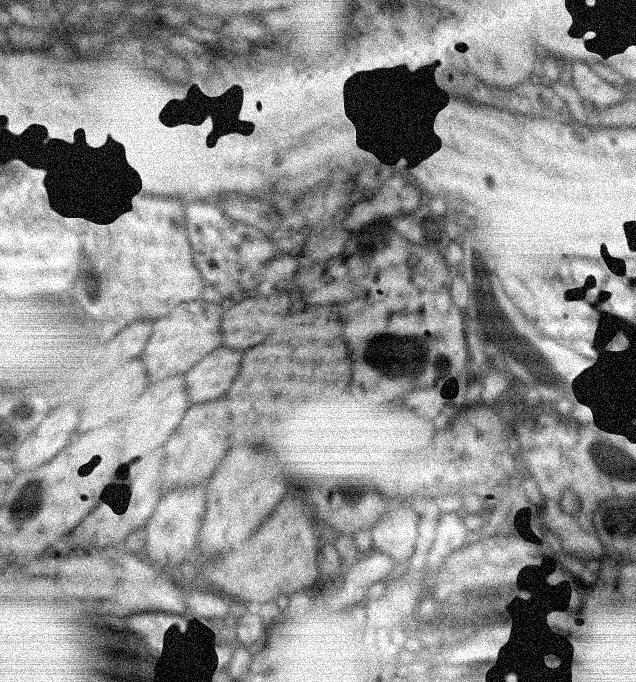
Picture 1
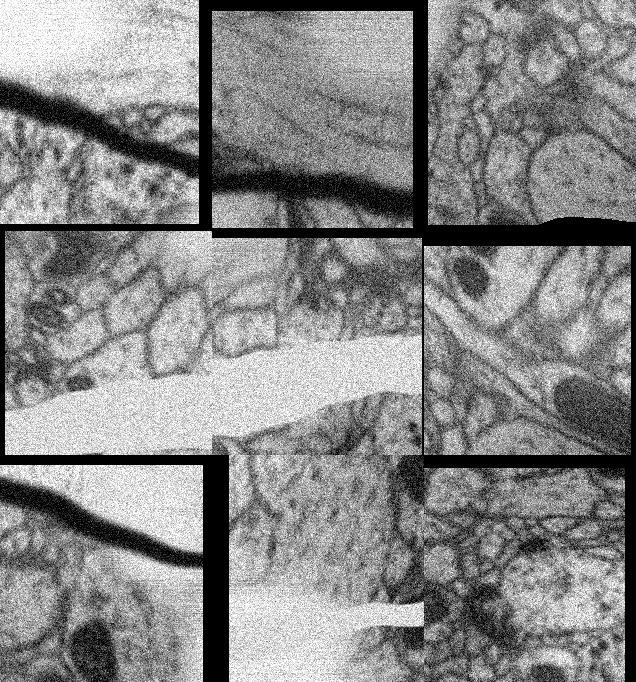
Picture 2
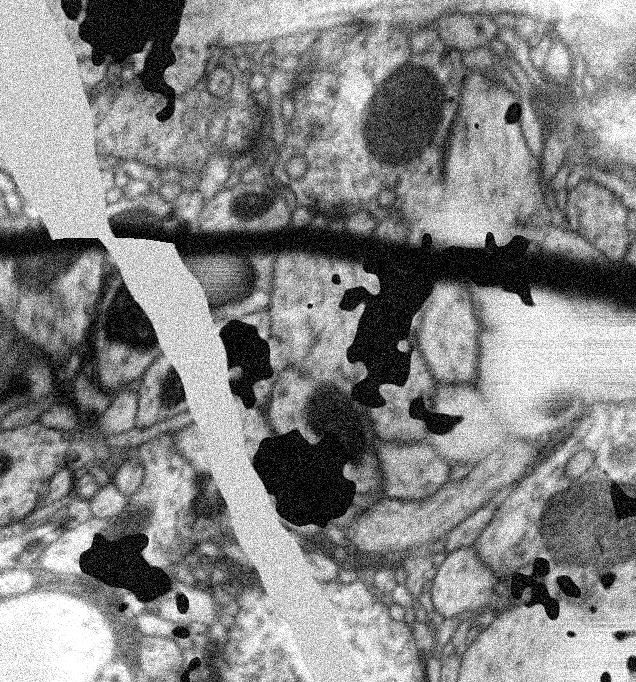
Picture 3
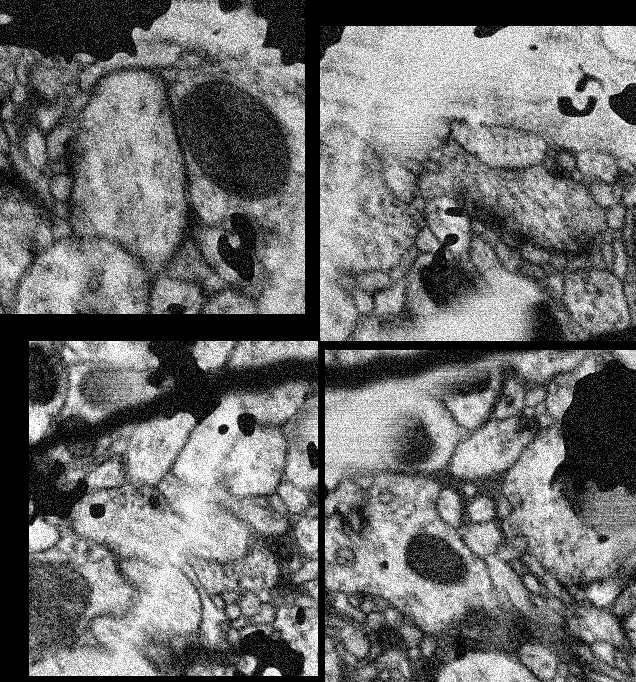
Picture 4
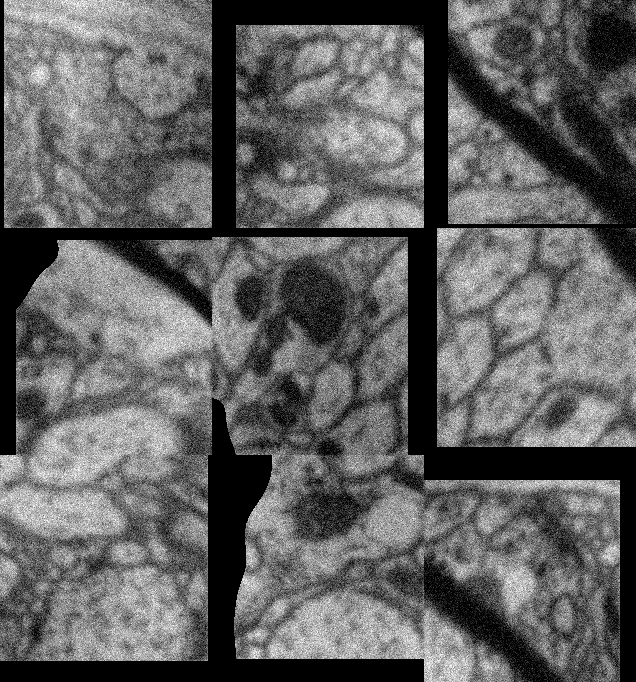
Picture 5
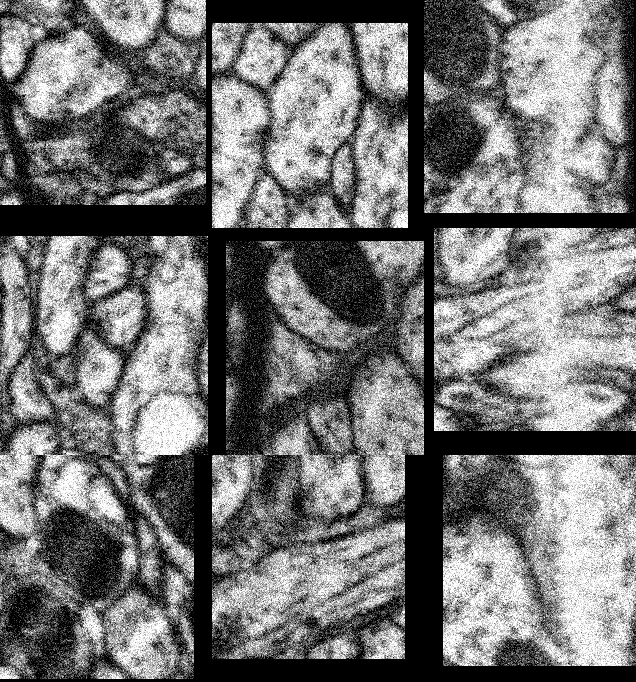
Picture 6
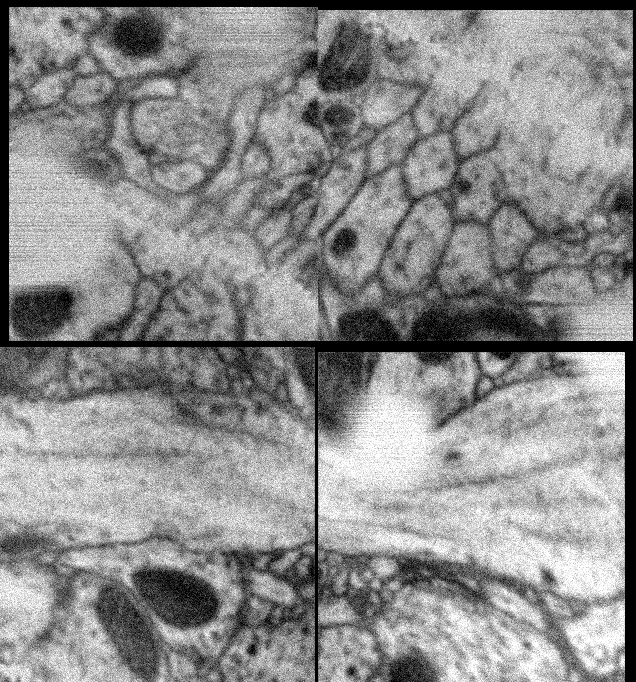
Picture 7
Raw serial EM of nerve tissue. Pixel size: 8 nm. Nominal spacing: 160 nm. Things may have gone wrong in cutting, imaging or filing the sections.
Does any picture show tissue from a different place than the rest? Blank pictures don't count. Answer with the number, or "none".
6

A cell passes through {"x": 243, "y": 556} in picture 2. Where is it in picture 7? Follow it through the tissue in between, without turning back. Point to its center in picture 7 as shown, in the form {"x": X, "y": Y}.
{"x": 476, "y": 131}

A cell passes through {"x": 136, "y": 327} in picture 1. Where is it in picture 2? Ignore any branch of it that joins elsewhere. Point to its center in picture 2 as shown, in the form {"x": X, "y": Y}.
{"x": 134, "y": 260}

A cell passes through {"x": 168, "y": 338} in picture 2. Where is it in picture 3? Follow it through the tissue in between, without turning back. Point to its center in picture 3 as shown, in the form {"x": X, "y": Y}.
{"x": 444, "y": 323}

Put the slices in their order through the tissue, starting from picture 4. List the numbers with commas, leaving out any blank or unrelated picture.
4, 3, 5, 1, 2, 7

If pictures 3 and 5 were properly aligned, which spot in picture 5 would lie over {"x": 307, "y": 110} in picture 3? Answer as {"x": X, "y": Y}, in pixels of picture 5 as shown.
{"x": 573, "y": 594}

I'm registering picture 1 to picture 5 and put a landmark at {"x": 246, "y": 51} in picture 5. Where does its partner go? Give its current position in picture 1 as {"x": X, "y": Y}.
{"x": 349, "y": 500}

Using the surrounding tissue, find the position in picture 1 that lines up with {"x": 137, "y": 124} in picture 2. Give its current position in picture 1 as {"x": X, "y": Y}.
{"x": 356, "y": 202}

